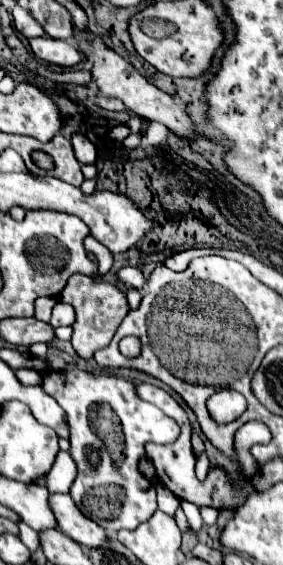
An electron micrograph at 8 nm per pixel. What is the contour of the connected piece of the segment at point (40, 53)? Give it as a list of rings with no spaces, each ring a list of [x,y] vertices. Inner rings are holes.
[[[48,36],[30,40],[30,48],[38,60],[44,60],[52,66],[74,68],[76,64],[82,62],[82,54],[78,52],[78,48],[74,48],[72,44],[66,44],[62,40],[52,40]]]

